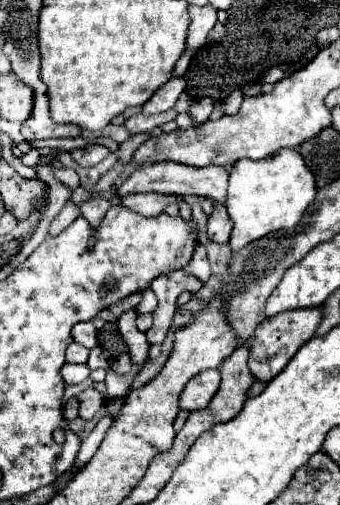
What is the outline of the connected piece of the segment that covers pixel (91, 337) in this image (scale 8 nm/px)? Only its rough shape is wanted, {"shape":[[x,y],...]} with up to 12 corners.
{"shape":[[93,322],[73,326],[73,340],[85,348],[97,346]]}

